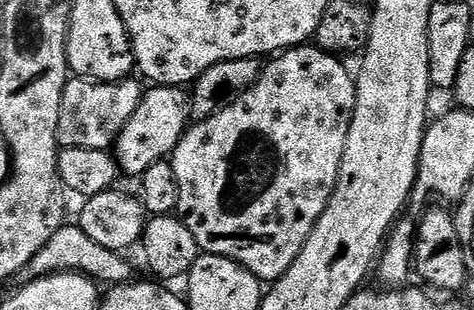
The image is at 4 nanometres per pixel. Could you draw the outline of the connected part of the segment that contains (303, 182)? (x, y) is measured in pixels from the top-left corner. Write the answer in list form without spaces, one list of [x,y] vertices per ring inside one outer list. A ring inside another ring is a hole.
[[[314,44],[293,46],[289,50],[274,55],[264,65],[262,72],[259,73],[259,79],[254,86],[250,86],[241,95],[241,100],[224,106],[209,120],[188,125],[187,131],[181,136],[169,161],[173,175],[176,176],[177,192],[179,193],[178,217],[182,218],[189,228],[189,232],[193,232],[193,240],[197,240],[202,253],[216,254],[222,258],[233,260],[238,266],[244,266],[254,278],[259,279],[263,284],[277,281],[291,267],[293,260],[297,260],[305,240],[309,240],[309,232],[313,232],[317,220],[323,215],[329,200],[335,194],[335,185],[339,179],[339,169],[341,168],[341,156],[345,156],[345,144],[349,140],[349,128],[355,111],[355,78],[352,71],[350,74],[339,62],[342,61],[336,55],[328,54],[326,50],[320,50]]]

